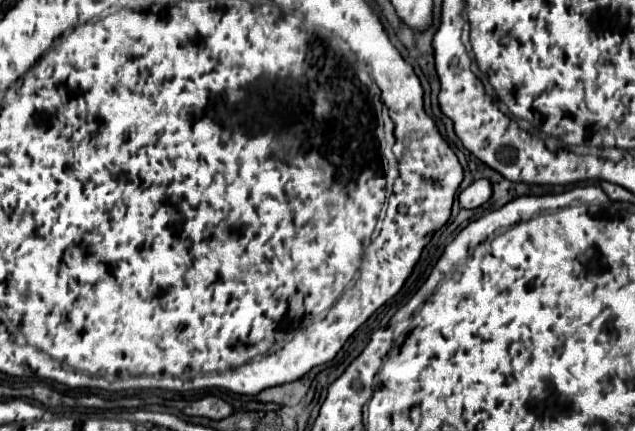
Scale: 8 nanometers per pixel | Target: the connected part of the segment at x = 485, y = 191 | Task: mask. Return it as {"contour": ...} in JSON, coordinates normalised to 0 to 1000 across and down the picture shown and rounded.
{"contour":[[[751,415],[745,420],[732,443],[723,448],[723,466],[726,466],[726,480],[732,485],[745,485],[745,480],[754,480],[761,476],[776,448],[776,434],[767,415]]]}

